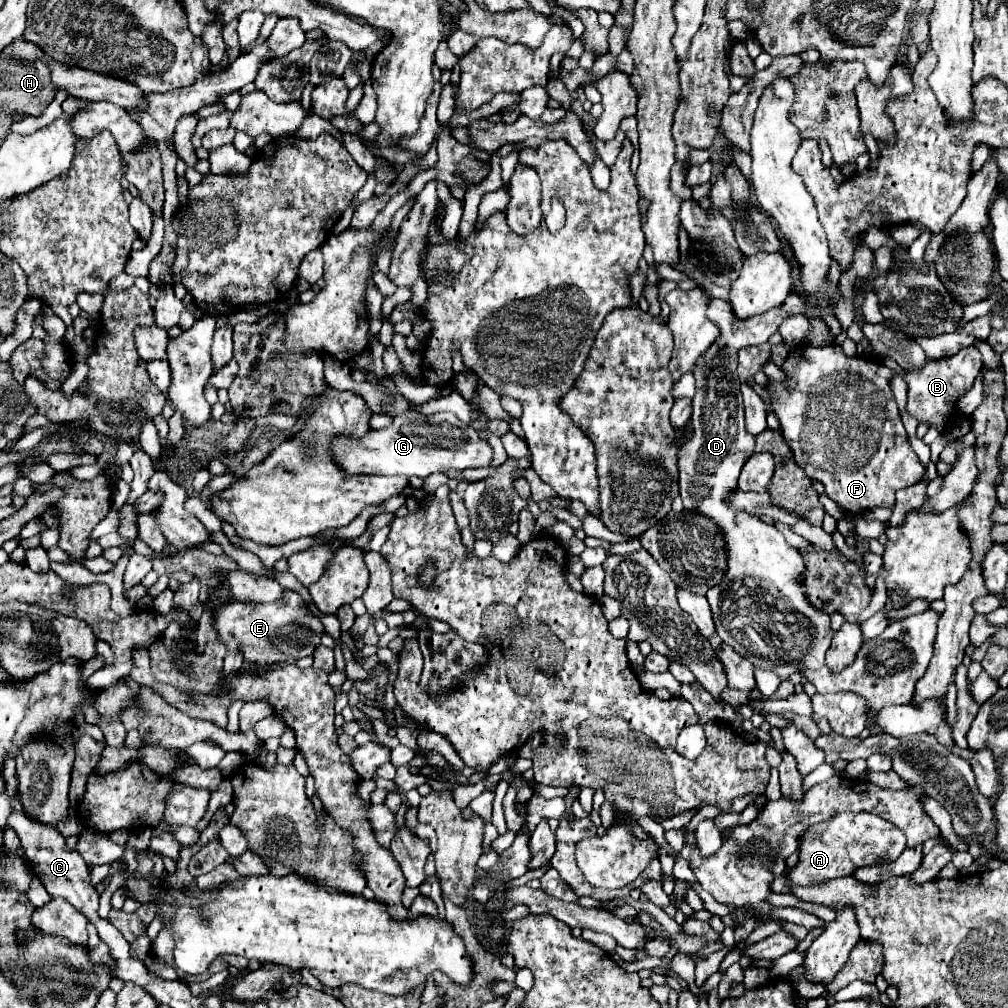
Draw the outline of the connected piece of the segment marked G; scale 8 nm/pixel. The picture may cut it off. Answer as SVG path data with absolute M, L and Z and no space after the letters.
M407 409L405 413L397 415L395 421L381 431L369 431L365 437L349 439L339 437L331 441L335 461L347 473L369 473L369 475L417 475L421 479L429 477L431 473L445 473L455 469L477 469L489 467L493 461L491 445L479 437L479 431L471 425L453 427L447 423L431 425L427 423L425 415Z

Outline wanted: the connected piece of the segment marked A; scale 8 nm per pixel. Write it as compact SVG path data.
M837 813L823 823L811 825L799 835L799 861L789 871L793 887L829 883L835 877L853 875L859 867L889 867L905 851L907 841L901 829L871 813Z

